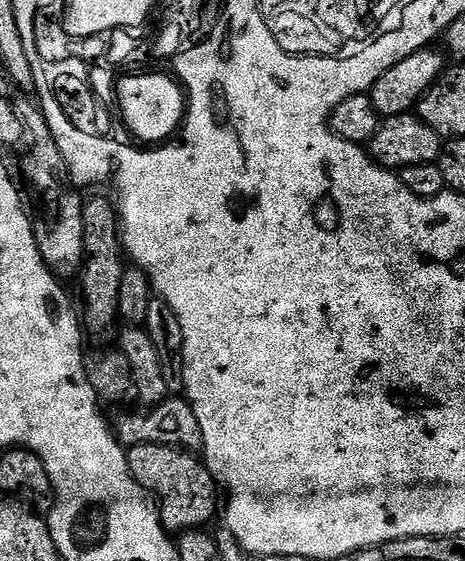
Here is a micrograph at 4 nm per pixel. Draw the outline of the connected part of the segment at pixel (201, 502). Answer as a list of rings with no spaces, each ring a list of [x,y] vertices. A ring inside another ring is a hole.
[[[135,444],[126,453],[132,478],[136,478],[146,492],[160,501],[168,517],[169,531],[174,534],[205,529],[206,523],[220,512],[218,484],[205,463],[194,456],[197,455],[193,451],[173,444]]]

